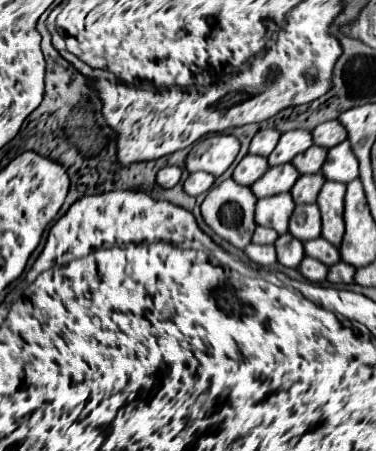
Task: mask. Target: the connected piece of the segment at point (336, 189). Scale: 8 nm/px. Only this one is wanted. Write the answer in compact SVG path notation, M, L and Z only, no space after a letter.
M325 182L323 192L319 194L319 200L317 200L317 204L321 208L321 218L323 218L321 236L327 238L335 246L341 244L343 234L345 234L345 220L343 220L345 192L347 192L347 184Z

